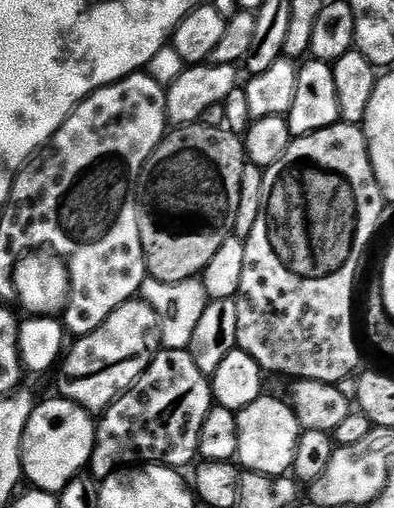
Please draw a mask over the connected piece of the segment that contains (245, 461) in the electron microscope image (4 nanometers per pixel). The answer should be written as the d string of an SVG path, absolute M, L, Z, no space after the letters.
M263 394L252 402L252 406L244 406L237 412L238 421L238 455L237 463L245 471L269 476L285 476L293 469L296 458L297 442L302 436L303 429L296 414L285 399L277 400L270 394Z

